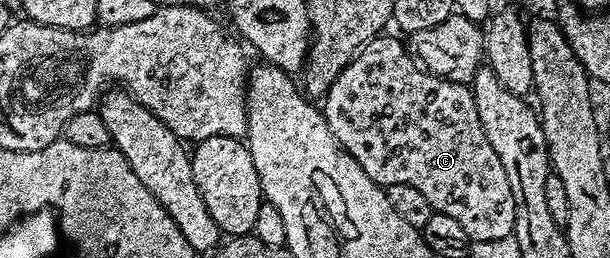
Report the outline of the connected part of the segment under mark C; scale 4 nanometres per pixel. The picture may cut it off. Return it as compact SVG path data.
M382 34L362 44L361 51L354 55L325 91L323 111L338 145L359 162L363 174L376 184L415 186L415 190L431 202L434 212L455 218L470 241L514 235L517 211L511 182L507 178L507 170L503 170L503 162L499 162L499 154L495 154L491 142L487 142L487 134L483 134L472 91L451 78L425 71L402 41L400 44L389 34Z

